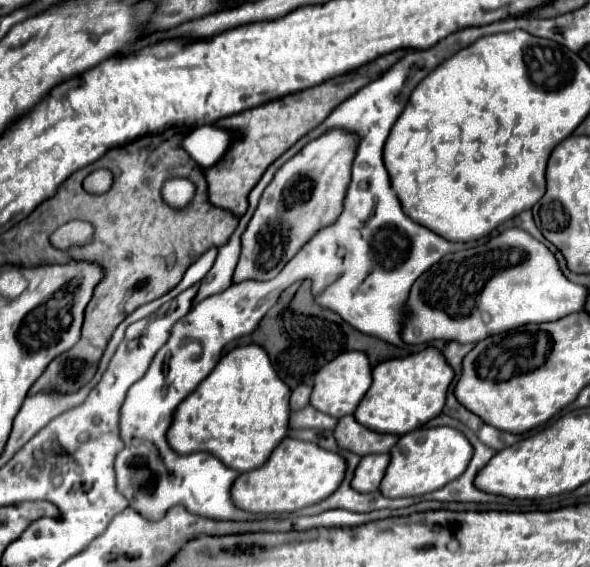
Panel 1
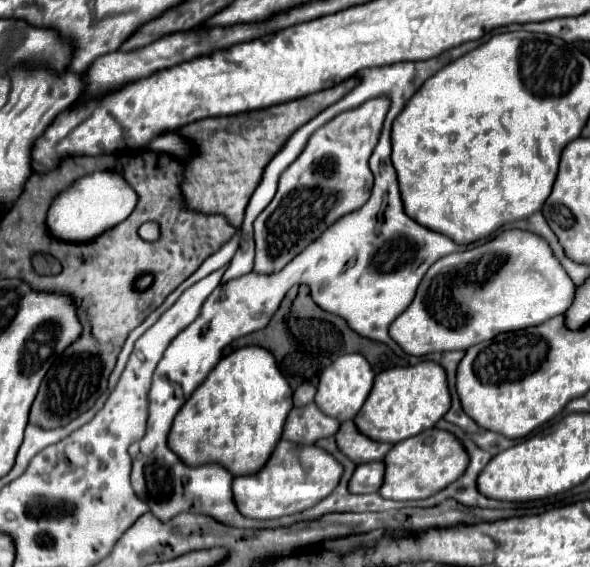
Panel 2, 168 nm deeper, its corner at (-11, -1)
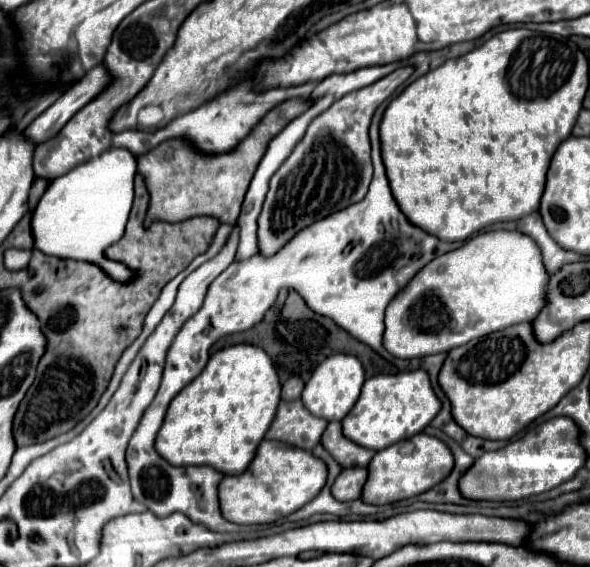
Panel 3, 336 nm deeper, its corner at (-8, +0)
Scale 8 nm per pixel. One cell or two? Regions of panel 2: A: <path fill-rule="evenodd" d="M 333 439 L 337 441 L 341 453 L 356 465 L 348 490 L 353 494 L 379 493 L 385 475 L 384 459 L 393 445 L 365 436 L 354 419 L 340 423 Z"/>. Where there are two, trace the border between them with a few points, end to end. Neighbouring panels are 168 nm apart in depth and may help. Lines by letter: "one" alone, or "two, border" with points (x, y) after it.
A: two, border (383, 461), (368, 461), (356, 465)

